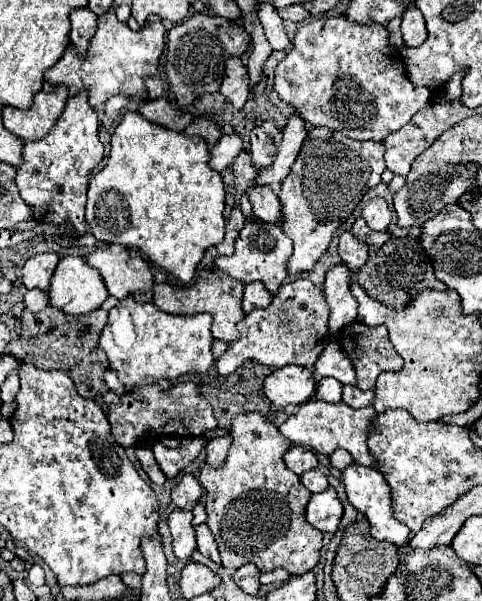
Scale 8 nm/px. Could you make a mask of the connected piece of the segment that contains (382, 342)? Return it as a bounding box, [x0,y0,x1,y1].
[338,322,402,390]

